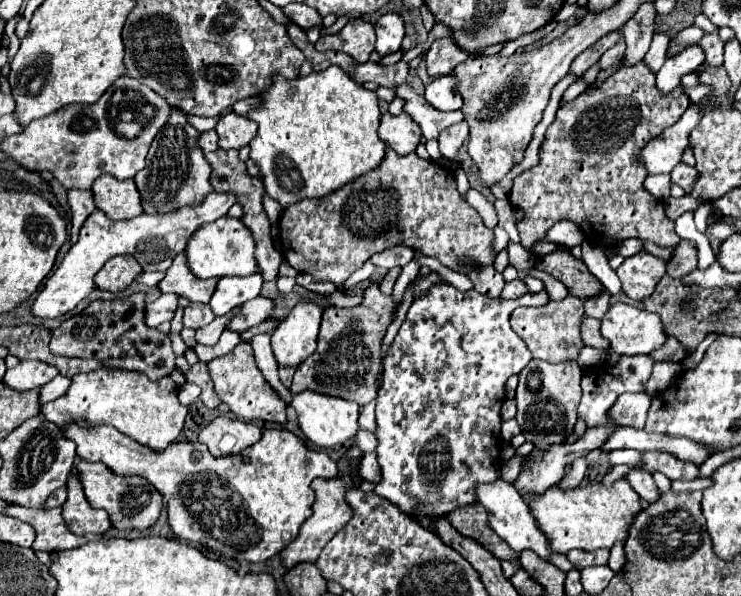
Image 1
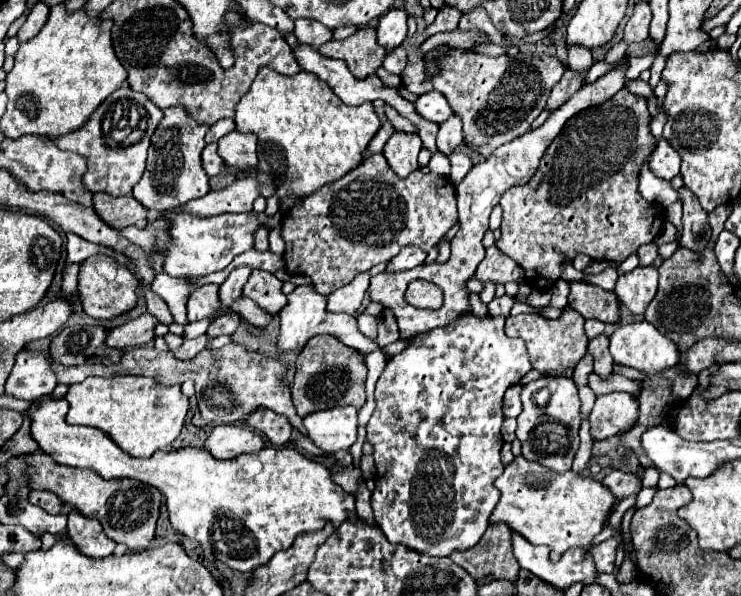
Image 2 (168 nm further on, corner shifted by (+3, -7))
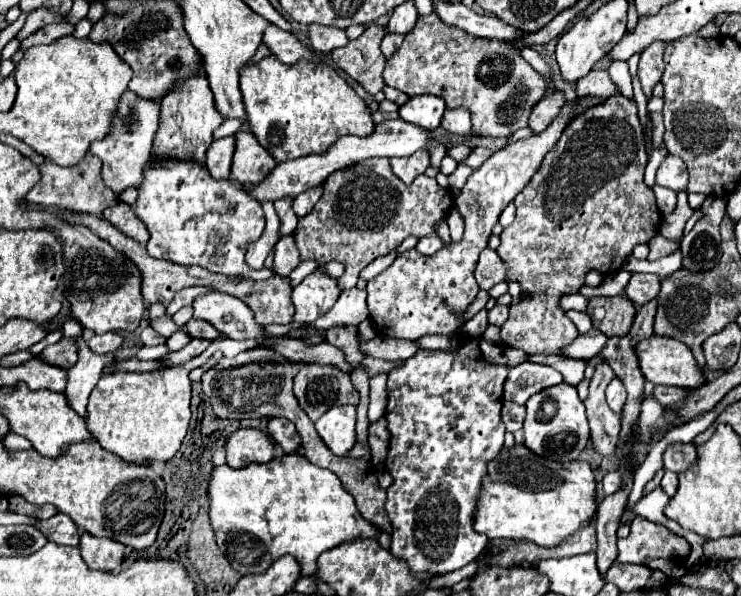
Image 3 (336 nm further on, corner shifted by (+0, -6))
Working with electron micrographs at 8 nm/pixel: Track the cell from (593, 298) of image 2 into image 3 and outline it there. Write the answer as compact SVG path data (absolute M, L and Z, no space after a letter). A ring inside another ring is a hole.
M597 296L589 302L589 316L605 336L627 336L637 310L629 298Z

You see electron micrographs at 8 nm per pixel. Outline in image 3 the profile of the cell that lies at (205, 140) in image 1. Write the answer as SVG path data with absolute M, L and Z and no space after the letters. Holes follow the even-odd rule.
M227 136L221 140L215 140L207 148L207 160L205 166L211 172L215 180L227 180L231 176L231 158L235 150L235 136Z

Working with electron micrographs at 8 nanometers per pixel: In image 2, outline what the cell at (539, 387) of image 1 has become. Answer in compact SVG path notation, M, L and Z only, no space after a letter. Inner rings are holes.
M544 375L522 387L522 413L518 415L516 437L522 443L522 455L528 461L536 461L558 473L566 473L572 467L578 451L578 427L580 427L580 399L578 387L572 377Z

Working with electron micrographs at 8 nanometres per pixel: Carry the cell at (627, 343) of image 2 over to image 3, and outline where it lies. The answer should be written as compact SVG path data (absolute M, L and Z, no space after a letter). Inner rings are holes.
M651 336L649 340L641 340L637 346L637 358L643 376L653 384L687 390L697 390L705 384L705 376L691 350L675 338Z

